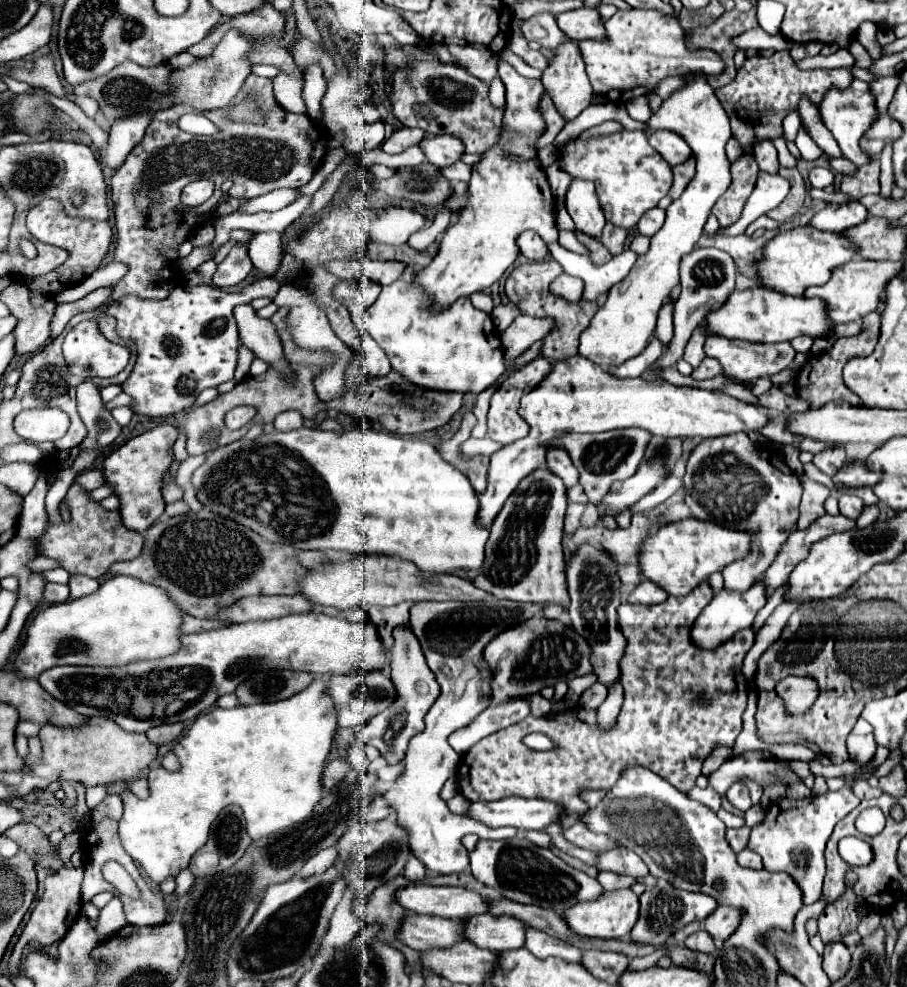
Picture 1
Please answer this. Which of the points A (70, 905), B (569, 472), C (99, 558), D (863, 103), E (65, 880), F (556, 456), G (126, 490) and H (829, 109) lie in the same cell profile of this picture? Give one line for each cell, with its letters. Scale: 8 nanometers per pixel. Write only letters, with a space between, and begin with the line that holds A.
A E
B F
C
D H
G

